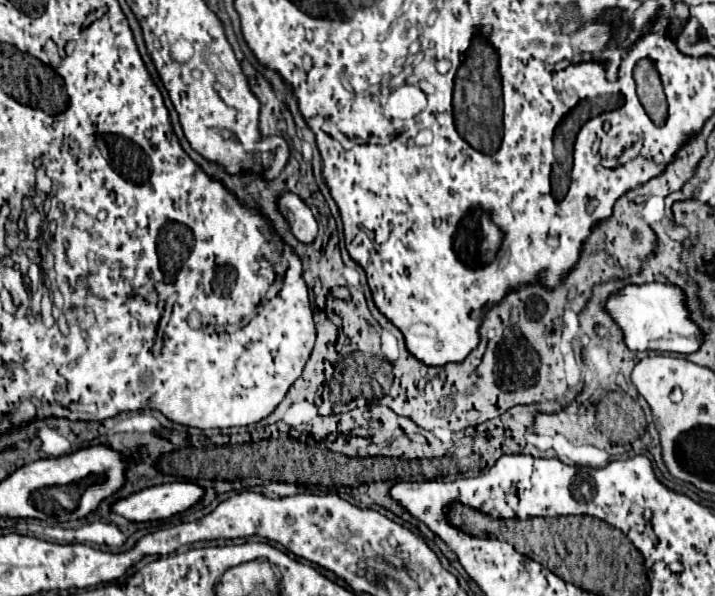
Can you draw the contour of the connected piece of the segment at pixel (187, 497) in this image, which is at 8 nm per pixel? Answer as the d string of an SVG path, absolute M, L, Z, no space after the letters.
M173 481L169 485L155 485L129 495L113 505L113 511L129 521L155 521L177 515L203 497L205 489L191 481Z

